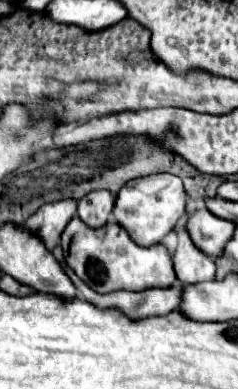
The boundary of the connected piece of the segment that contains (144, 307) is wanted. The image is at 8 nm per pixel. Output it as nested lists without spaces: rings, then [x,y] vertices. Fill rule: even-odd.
[[[64,262],[64,272],[70,276],[74,286],[80,290],[80,296],[88,302],[92,302],[100,310],[120,310],[130,320],[140,318],[152,318],[152,316],[164,316],[178,308],[182,286],[176,284],[172,288],[148,288],[142,292],[110,292],[110,294],[98,294],[92,292]]]

